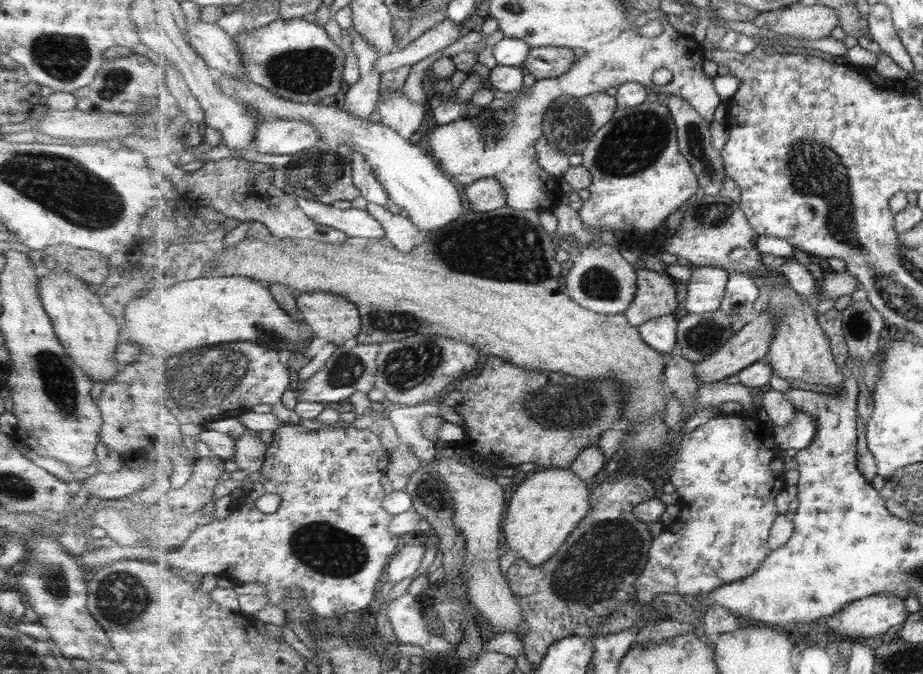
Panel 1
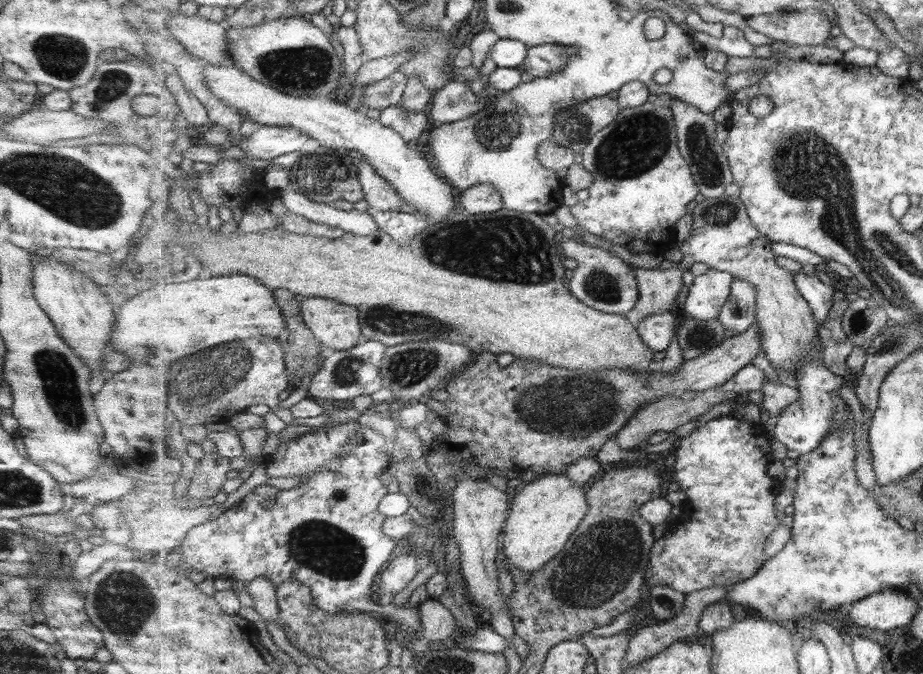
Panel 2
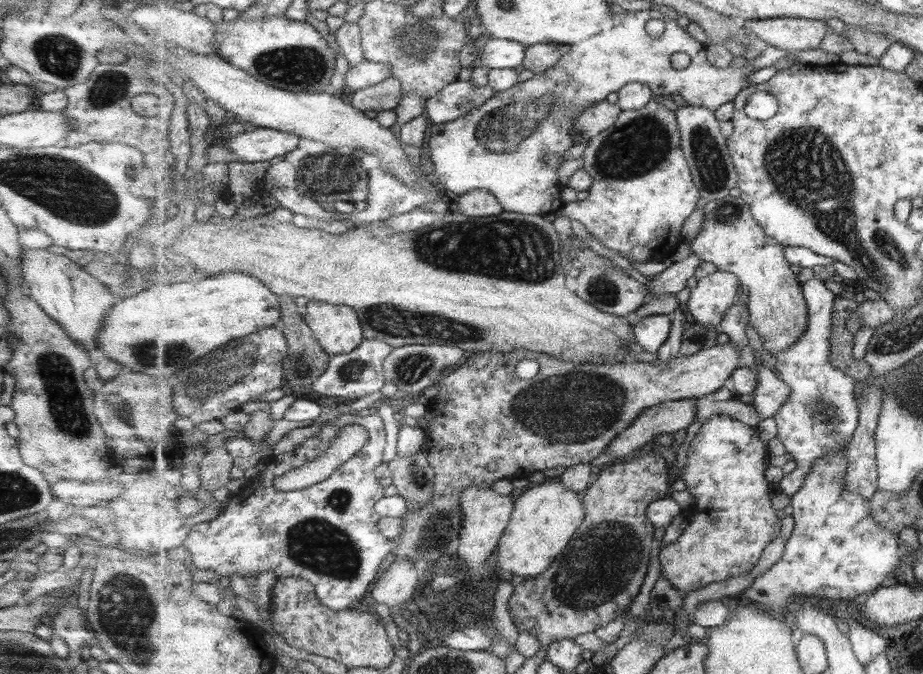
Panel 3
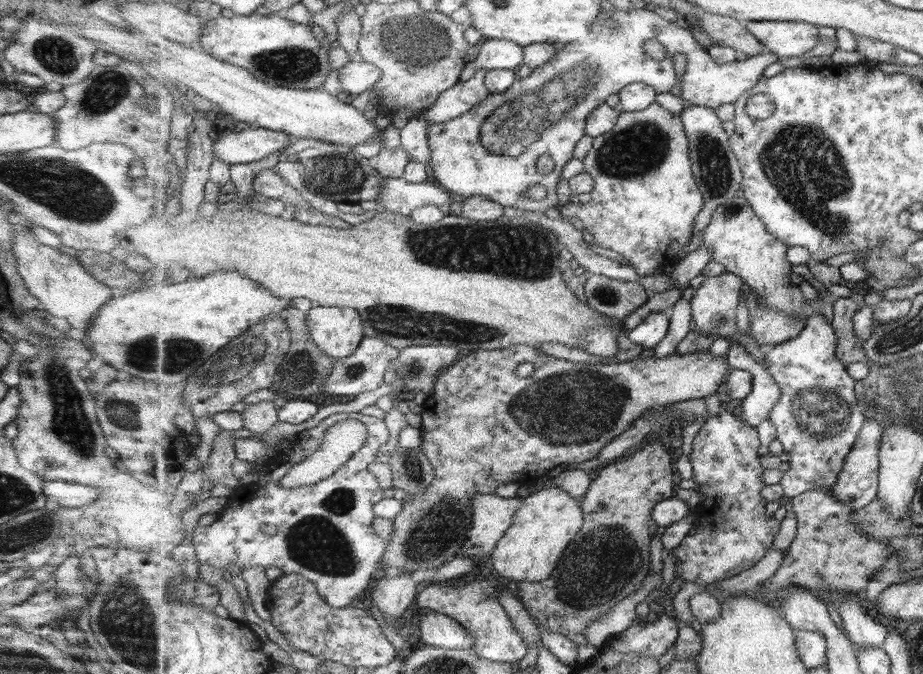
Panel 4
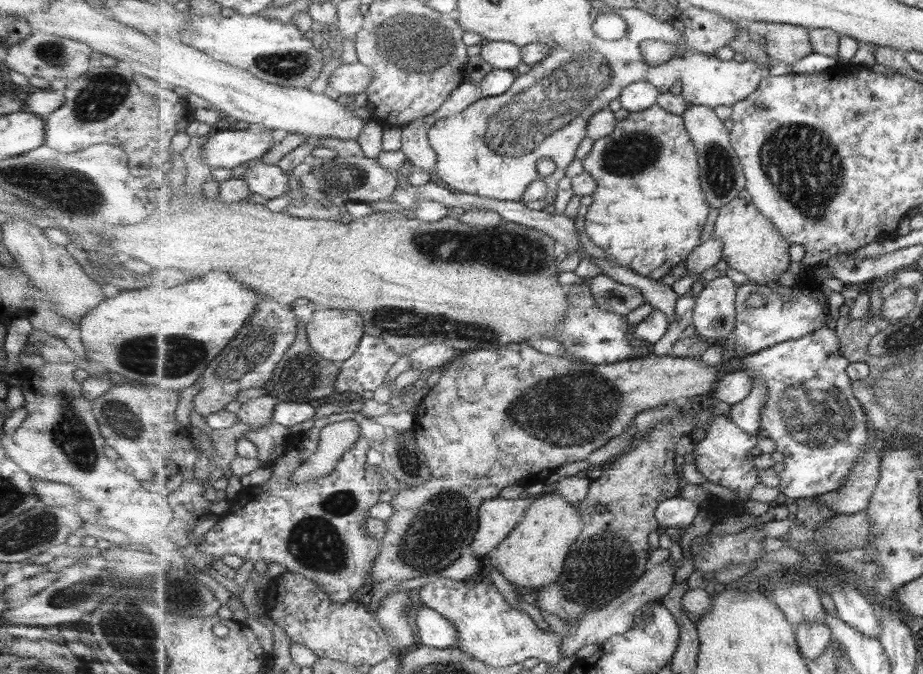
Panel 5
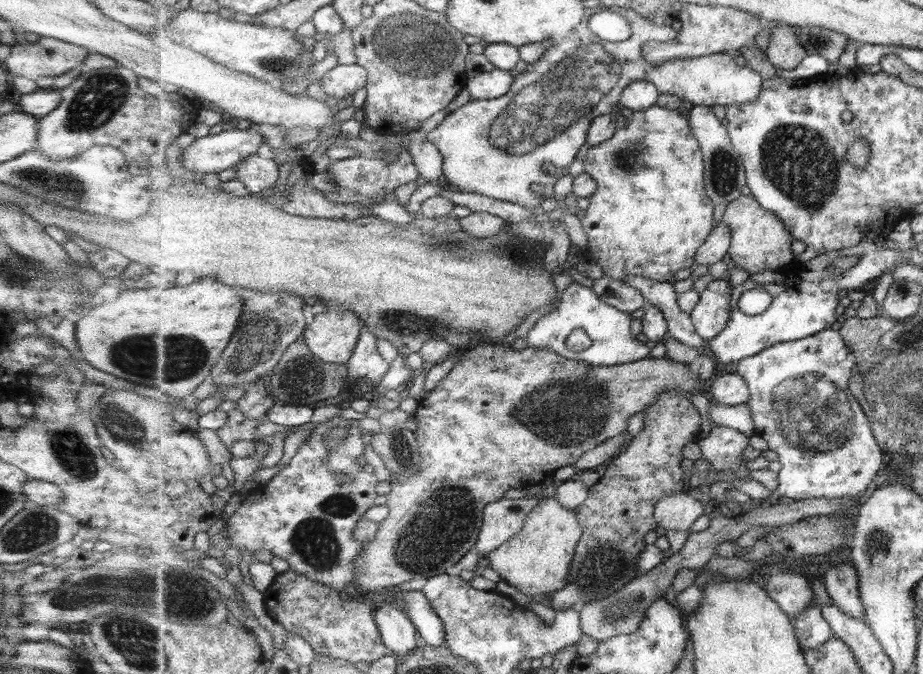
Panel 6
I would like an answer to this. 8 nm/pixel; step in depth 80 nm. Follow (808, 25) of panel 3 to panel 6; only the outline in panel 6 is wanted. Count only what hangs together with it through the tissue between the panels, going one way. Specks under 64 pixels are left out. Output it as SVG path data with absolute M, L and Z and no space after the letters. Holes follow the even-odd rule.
M778 24L771 30L766 52L771 62L783 70L797 68L809 55L796 27L785 24Z

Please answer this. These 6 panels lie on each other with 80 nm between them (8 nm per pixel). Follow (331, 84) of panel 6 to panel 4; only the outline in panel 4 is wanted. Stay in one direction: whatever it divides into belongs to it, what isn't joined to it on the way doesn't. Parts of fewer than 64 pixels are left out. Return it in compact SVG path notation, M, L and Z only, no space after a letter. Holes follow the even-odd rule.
M362 59L349 60L339 69L339 82L344 92L353 96L363 94L383 78L383 71L373 63Z

